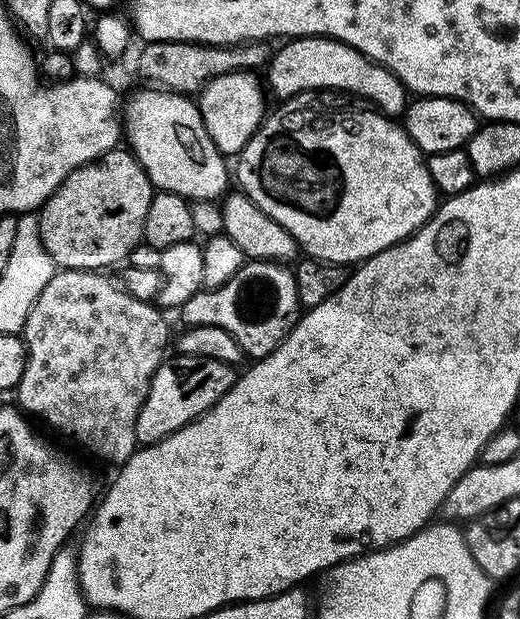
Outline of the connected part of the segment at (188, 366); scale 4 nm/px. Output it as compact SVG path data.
M177 357L177 360L162 363L160 369L149 386L147 397L143 401L143 409L139 409L139 417L135 421L135 433L138 444L158 443L171 433L183 429L191 421L195 421L203 412L211 408L231 389L237 380L238 372L234 364L223 361L211 361L207 357Z

